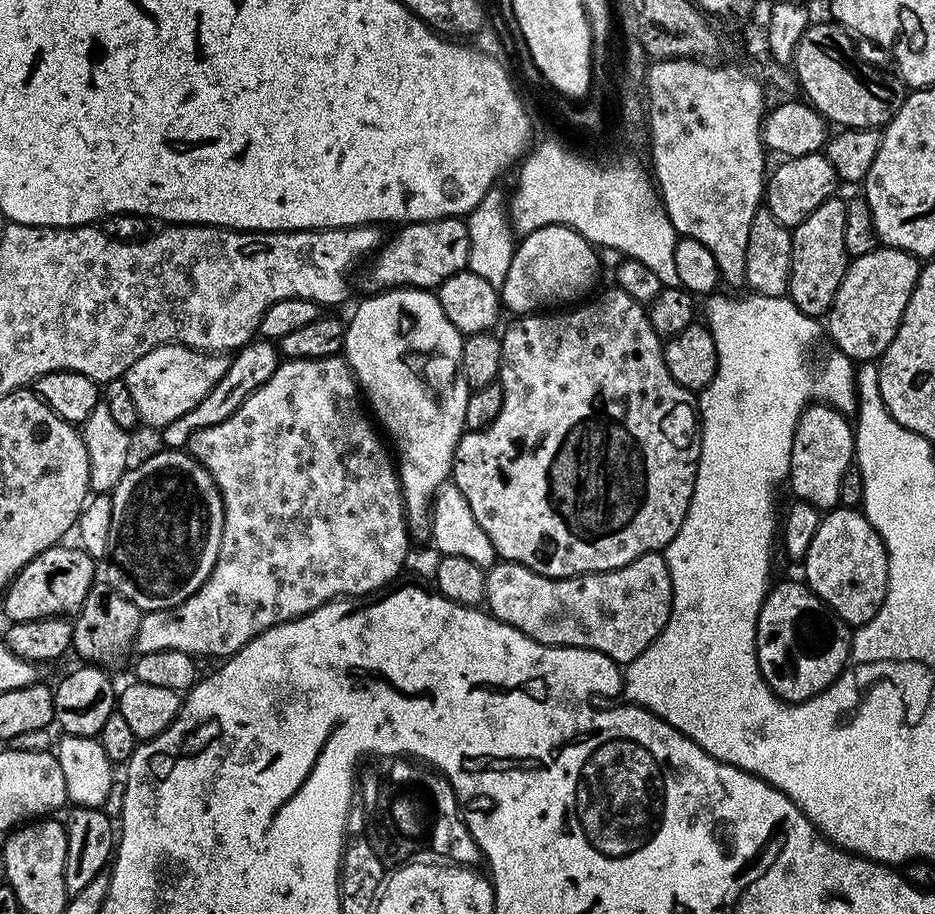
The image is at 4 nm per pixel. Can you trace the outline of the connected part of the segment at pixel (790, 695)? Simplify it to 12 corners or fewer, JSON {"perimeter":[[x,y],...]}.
{"perimeter":[[773,583],[756,619],[772,693],[814,698],[854,635],[807,583]]}

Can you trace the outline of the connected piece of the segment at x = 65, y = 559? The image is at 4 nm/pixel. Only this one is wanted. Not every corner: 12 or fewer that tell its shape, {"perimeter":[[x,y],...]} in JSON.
{"perimeter":[[61,542],[3,593],[9,621],[72,614],[97,561]]}

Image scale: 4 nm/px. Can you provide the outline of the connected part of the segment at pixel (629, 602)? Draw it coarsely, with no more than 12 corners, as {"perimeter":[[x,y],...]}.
{"perimeter":[[660,552],[552,580],[487,569],[484,604],[551,648],[621,666],[660,637],[672,579]]}

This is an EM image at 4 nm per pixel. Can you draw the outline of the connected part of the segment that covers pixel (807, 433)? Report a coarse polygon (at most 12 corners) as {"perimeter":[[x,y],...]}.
{"perimeter":[[812,404],[790,432],[792,496],[839,505],[853,425]]}

